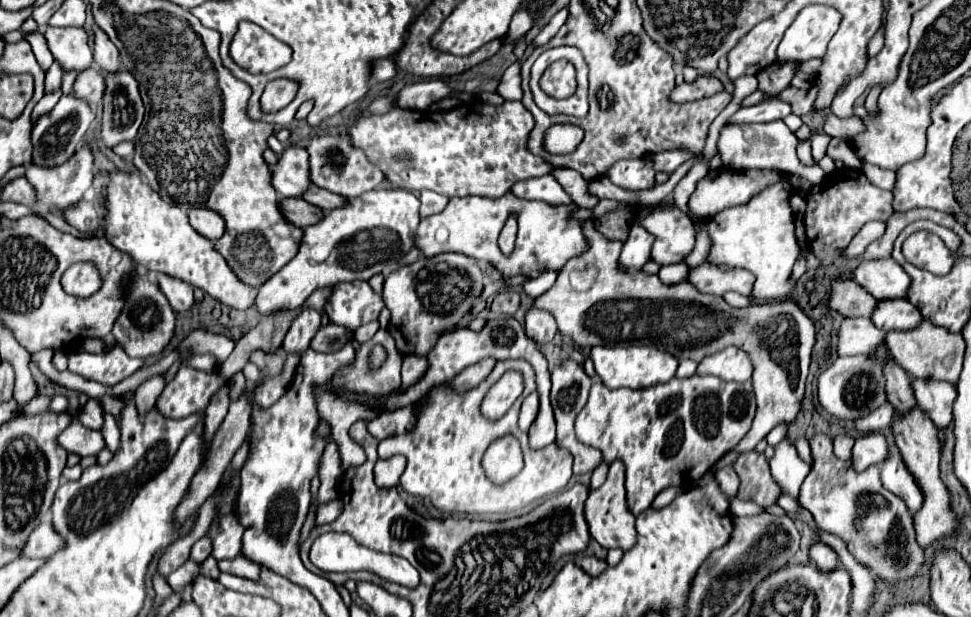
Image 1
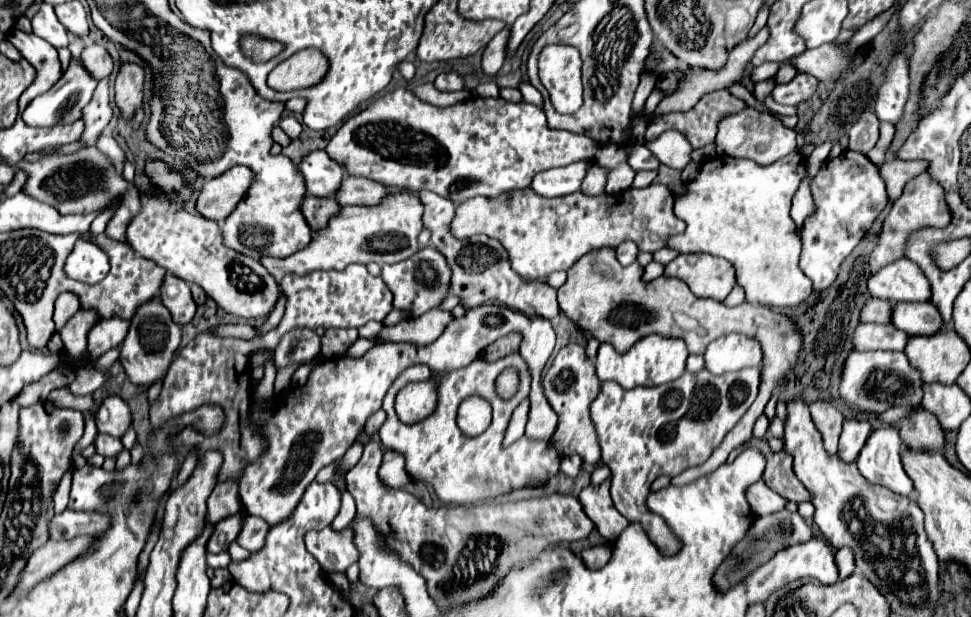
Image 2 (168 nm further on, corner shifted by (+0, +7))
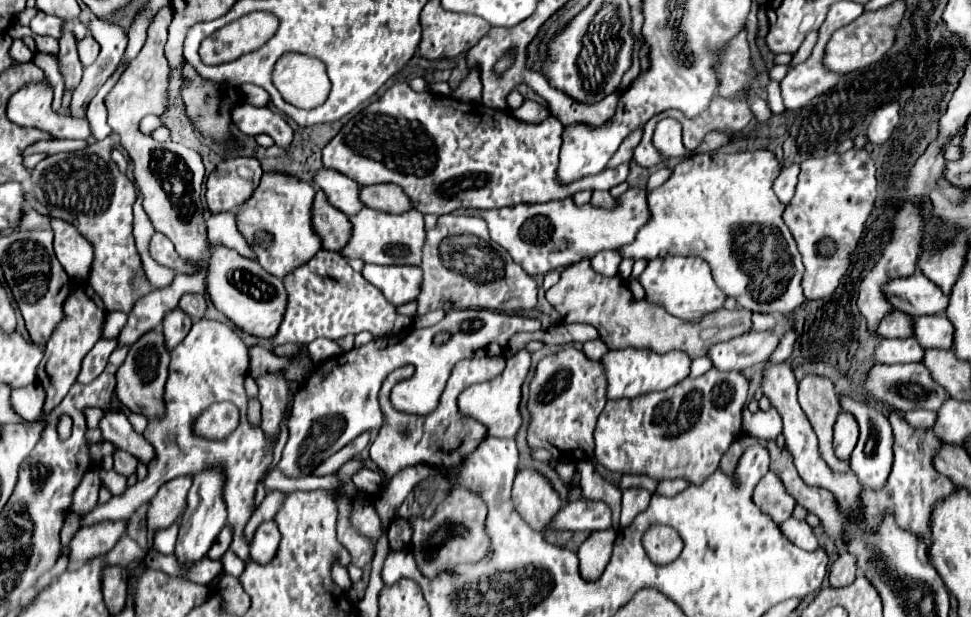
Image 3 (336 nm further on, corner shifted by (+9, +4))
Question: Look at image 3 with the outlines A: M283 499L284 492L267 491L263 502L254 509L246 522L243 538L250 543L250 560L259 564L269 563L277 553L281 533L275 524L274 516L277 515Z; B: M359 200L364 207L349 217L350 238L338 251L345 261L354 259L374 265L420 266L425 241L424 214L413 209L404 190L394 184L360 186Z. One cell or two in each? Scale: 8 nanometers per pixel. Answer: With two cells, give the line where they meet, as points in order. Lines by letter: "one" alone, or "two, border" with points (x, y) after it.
A: two, border (273, 520), (264, 520), (254, 531), (250, 542)
B: two, border (364, 207), (371, 207), (378, 211), (389, 213), (400, 213), (407, 209), (412, 209)

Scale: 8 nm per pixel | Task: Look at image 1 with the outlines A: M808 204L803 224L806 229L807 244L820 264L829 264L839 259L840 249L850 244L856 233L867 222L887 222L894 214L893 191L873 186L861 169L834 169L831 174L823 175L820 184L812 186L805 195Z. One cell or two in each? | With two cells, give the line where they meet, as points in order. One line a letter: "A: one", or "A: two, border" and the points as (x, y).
A: one

